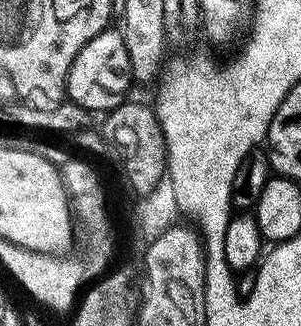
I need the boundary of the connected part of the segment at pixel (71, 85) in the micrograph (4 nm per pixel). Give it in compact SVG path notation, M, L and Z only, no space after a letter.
M107 27L96 39L92 39L76 55L66 80L66 97L75 105L82 105L91 111L109 111L127 100L126 93L132 86L128 48L123 34L114 27Z

